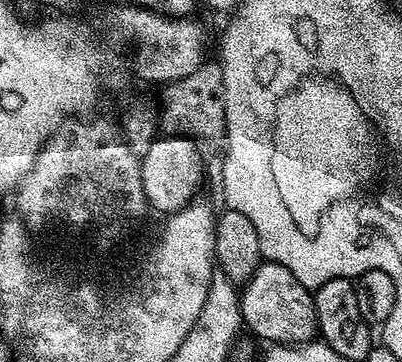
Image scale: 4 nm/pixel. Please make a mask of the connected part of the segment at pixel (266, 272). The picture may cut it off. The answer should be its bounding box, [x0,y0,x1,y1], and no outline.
[239,262,317,345]

